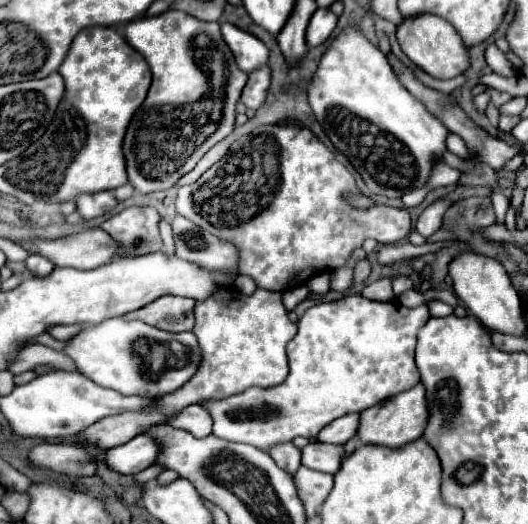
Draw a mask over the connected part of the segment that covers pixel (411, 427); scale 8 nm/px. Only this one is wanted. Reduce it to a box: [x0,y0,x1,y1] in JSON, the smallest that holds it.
[358,382,428,448]

